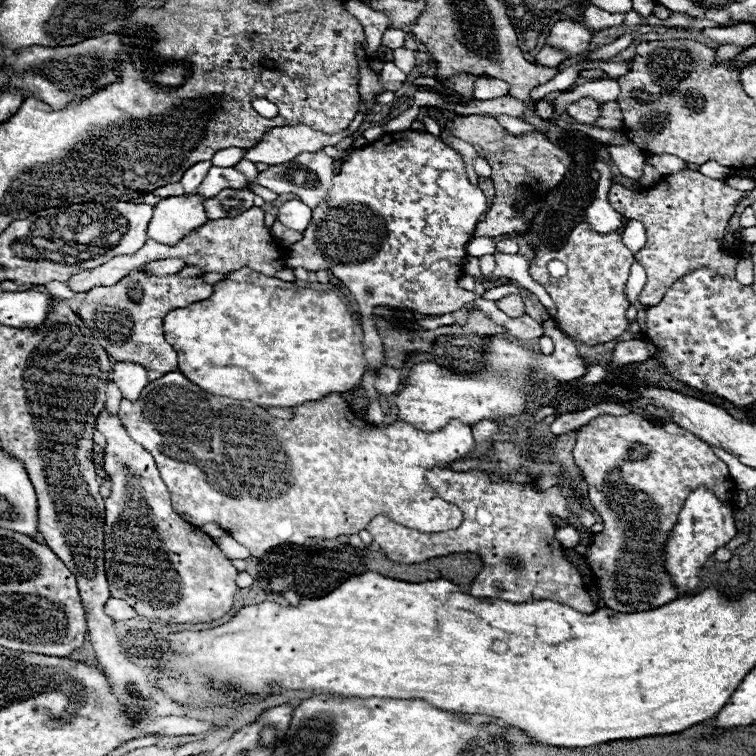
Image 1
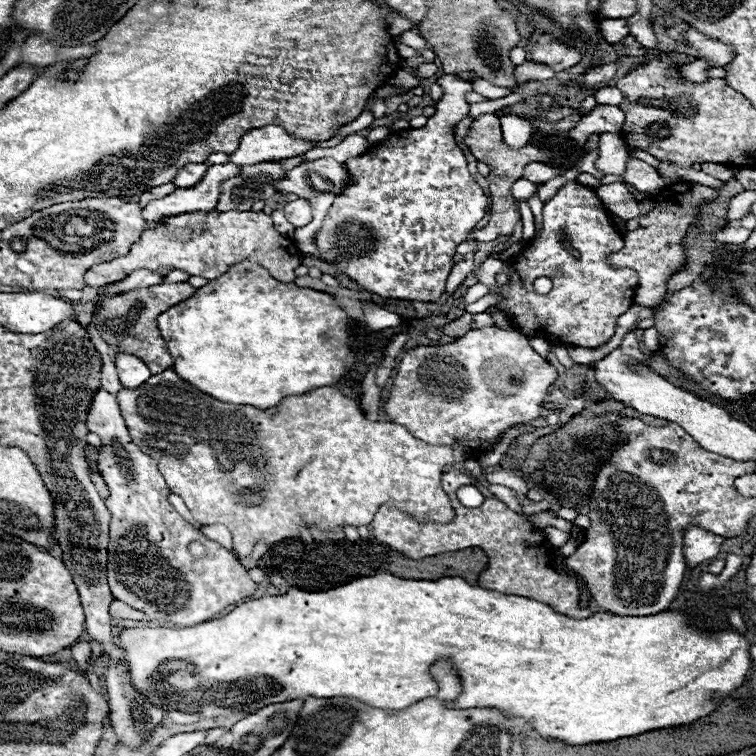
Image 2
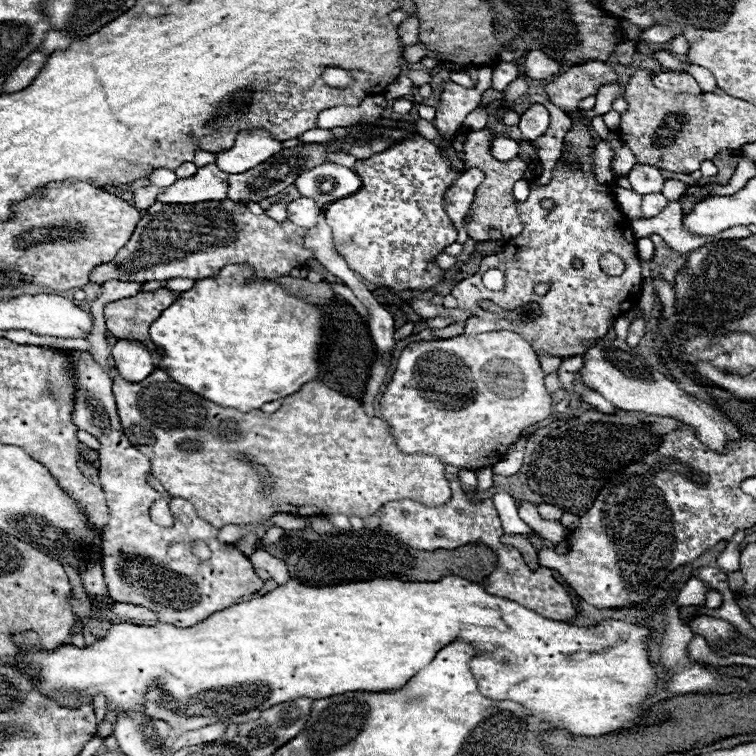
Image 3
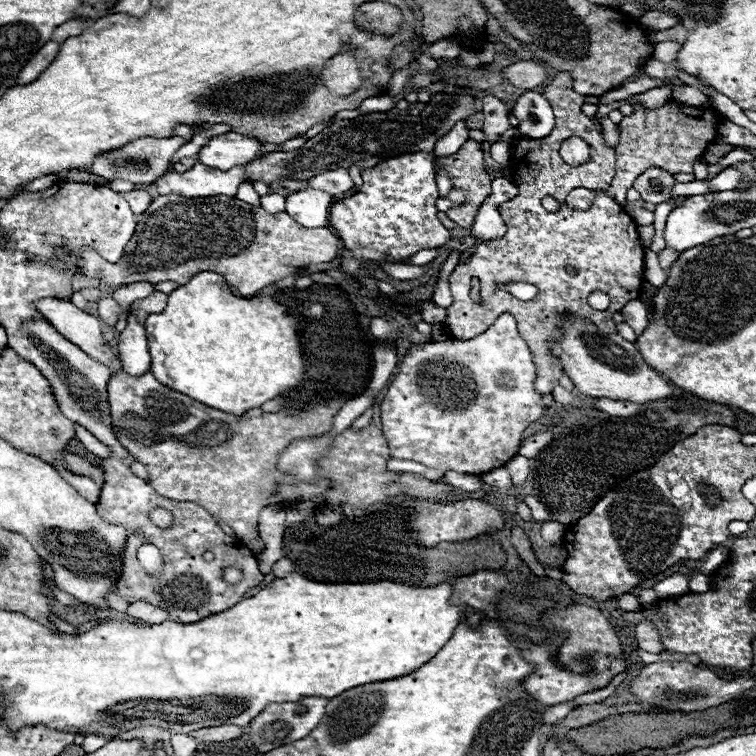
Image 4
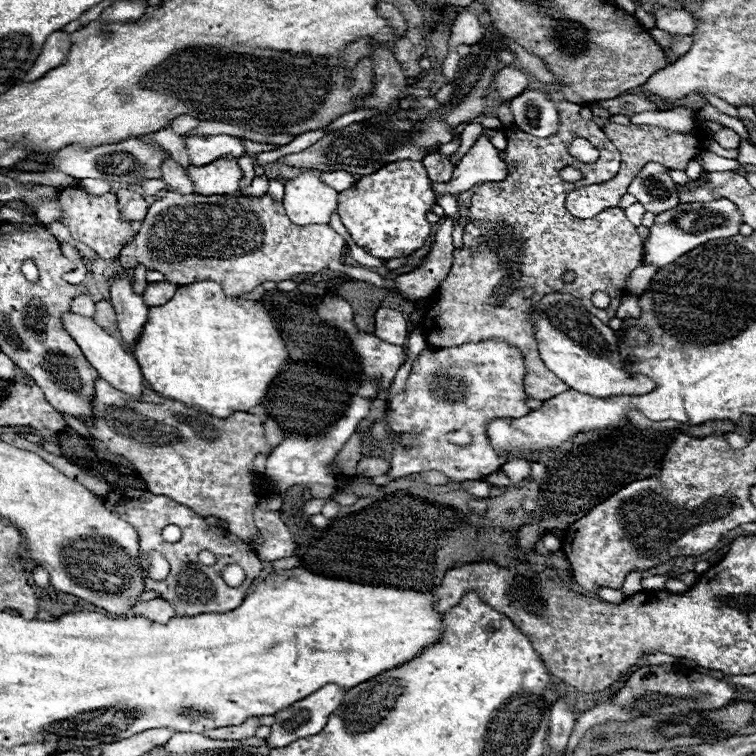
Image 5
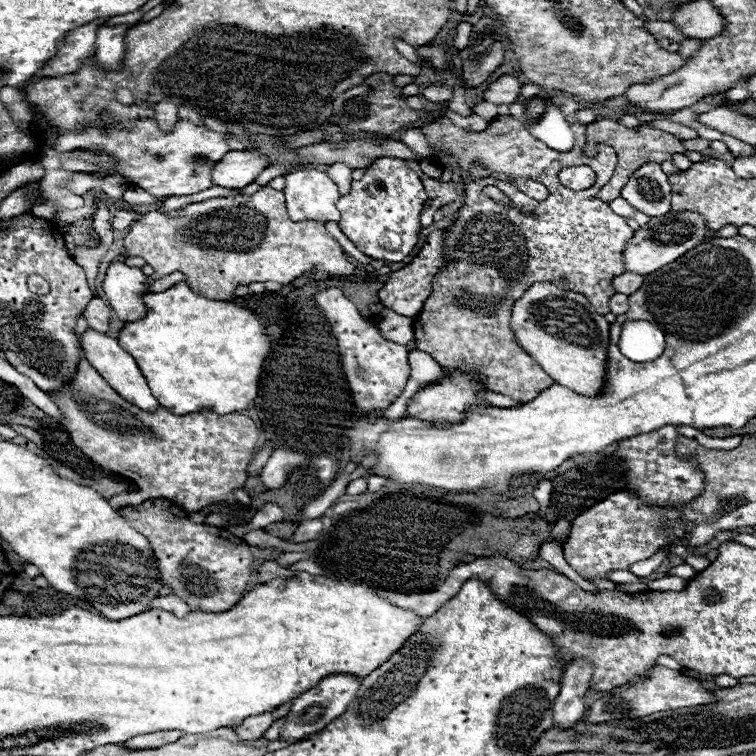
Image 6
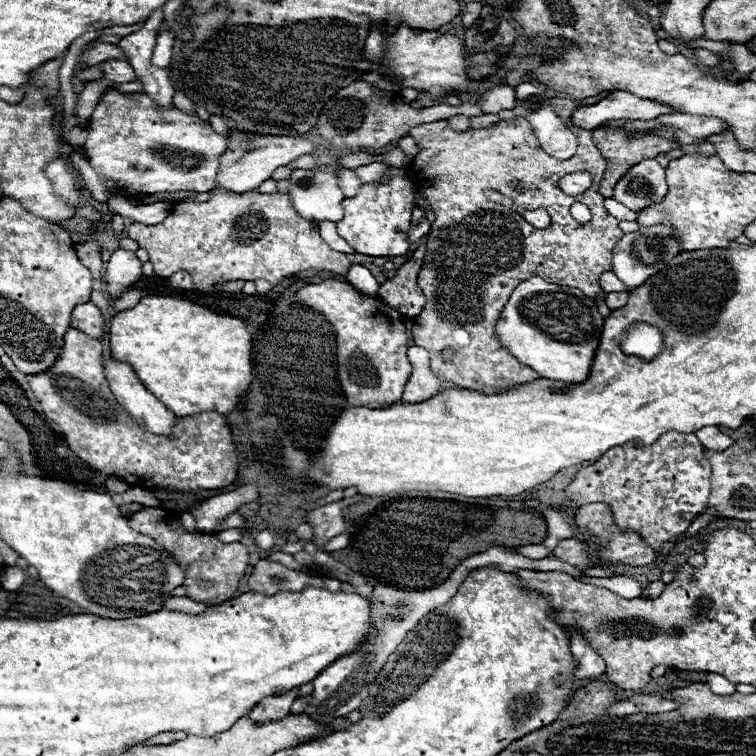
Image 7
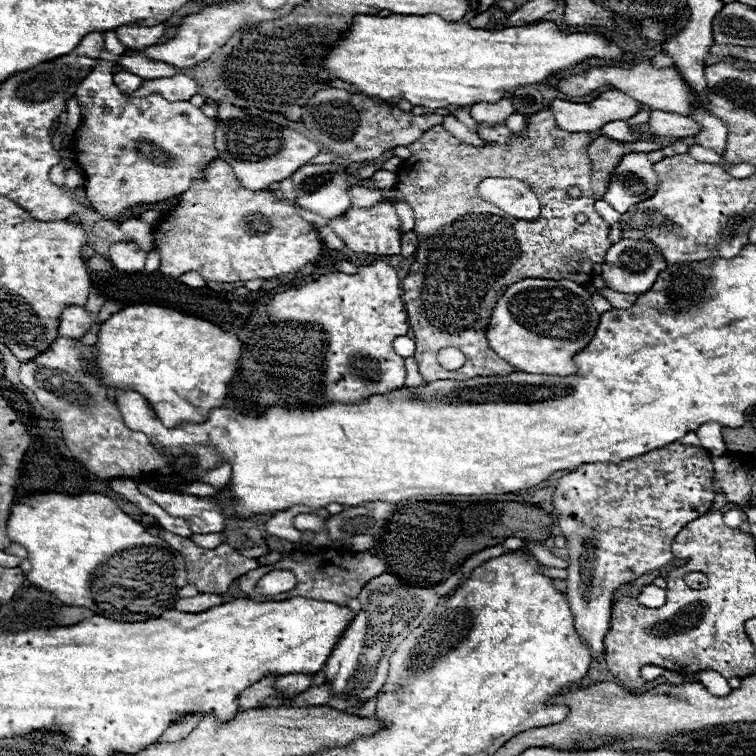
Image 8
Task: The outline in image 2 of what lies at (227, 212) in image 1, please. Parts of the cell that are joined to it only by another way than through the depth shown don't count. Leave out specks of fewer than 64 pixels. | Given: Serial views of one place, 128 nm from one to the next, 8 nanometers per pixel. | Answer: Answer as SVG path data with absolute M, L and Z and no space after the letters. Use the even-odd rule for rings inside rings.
M280 162L276 164L252 164L242 168L242 176L234 176L220 184L220 200L216 210L218 212L246 212L252 208L256 200L260 200L260 186L272 184L274 178L284 176Z

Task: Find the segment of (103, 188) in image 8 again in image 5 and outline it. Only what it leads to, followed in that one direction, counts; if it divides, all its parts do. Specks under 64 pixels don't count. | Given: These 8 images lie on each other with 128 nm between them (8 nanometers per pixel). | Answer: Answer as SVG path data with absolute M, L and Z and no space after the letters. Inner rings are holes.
M220 134L220 136L190 136L186 138L186 148L190 152L192 166L206 166L218 158L242 156L244 144L242 138ZM168 158L164 162L164 168L162 168L162 180L176 192L180 194L192 194L192 184L190 180L186 178L186 168L178 166L172 158Z

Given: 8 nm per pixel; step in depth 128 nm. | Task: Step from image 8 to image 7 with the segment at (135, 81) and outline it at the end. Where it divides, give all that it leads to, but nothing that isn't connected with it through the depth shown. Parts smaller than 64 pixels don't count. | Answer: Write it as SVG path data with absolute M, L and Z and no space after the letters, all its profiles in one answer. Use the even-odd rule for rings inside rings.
M122 58L104 60L104 62L100 62L100 68L104 72L102 80L112 80L112 82L134 82L136 80L132 66Z

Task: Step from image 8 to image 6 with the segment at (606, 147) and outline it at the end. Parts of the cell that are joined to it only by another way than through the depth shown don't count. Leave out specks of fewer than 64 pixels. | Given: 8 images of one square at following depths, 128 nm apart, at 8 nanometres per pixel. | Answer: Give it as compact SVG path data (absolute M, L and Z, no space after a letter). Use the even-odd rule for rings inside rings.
M596 120L596 122L588 124L586 136L588 136L588 142L592 142L592 144L606 142L606 144L612 146L612 148L616 150L616 154L618 154L618 168L616 168L612 180L610 180L604 188L600 188L600 192L598 192L598 198L600 198L602 202L606 202L606 204L612 202L612 200L616 200L616 198L620 196L620 190L624 188L624 184L626 184L628 178L632 176L632 172L634 172L636 168L640 168L642 164L648 164L648 162L662 164L662 162L666 162L666 160L672 160L674 154L686 154L686 152L688 152L688 150L684 148L684 144L682 144L680 138L676 138L676 136L672 136L672 134L668 134L668 132L650 128L650 126L646 126L646 124L636 126L636 128L626 128L626 126L618 124L618 122L612 122L612 120Z

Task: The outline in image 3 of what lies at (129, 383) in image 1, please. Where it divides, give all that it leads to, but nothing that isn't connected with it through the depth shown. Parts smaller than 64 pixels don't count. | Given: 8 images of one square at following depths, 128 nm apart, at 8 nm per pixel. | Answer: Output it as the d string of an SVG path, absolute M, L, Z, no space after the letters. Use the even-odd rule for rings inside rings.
M120 340L112 348L112 358L120 376L128 382L142 382L154 372L150 352L134 340Z

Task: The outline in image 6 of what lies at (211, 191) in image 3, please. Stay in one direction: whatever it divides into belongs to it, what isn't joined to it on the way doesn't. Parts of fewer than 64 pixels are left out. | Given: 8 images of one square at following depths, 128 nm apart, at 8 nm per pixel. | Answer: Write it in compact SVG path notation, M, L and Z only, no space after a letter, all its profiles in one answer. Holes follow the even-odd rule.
M232 150L212 168L212 182L224 188L244 188L252 184L268 164L270 160L260 152Z

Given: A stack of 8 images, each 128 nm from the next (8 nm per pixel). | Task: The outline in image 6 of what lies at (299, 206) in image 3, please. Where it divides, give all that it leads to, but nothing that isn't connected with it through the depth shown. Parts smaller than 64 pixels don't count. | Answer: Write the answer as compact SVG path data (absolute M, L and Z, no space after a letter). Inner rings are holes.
M298 170L286 174L286 210L290 220L304 222L336 222L340 212L336 210L336 200L340 192L326 172L320 170Z

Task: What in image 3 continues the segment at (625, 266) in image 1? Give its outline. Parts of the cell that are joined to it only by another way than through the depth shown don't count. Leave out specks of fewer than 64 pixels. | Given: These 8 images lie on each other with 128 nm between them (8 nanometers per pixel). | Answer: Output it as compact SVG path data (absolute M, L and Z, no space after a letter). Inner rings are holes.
M590 62L566 70L546 86L550 102L572 118L572 128L566 134L566 144L574 154L580 156L580 170L568 170L558 162L550 184L530 188L528 200L518 204L524 232L508 240L500 254L486 256L474 276L456 284L452 296L458 300L458 308L468 308L474 312L474 316L466 320L464 334L512 330L528 340L540 356L552 354L566 360L570 356L582 354L590 344L596 344L598 338L610 332L614 318L636 306L642 288L642 268L636 252L636 238L628 218L614 200L614 188L608 184L598 184L592 174L590 154L594 150L594 142L590 138L588 124L576 116L580 100L586 96L596 96L602 86L616 82L618 76L610 64ZM542 200L552 200L554 208L544 210L540 206ZM604 252L612 252L624 258L626 270L622 276L602 274L598 260ZM576 258L582 260L580 268L574 264ZM492 268L498 268L506 274L506 290L494 292L482 284L482 274ZM538 282L550 284L546 296L534 294L532 288ZM484 300L496 304L500 310L484 310L480 306Z

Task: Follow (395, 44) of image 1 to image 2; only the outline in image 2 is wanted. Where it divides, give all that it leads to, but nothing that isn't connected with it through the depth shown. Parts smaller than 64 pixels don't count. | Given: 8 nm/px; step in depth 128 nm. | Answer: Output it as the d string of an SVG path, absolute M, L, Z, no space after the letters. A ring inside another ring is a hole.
M406 30L406 32L402 32L400 42L402 42L402 44L408 44L408 46L412 46L412 48L416 48L416 50L428 48L428 44L422 40L422 36L420 36L416 30Z

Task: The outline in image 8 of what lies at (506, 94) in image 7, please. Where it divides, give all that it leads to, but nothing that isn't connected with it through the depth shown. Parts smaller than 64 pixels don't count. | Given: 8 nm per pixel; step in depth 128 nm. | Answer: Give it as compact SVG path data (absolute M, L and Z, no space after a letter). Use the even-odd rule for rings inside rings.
M510 98L498 100L498 102L482 102L482 104L474 104L470 108L472 118L480 124L480 122L492 122L488 126L494 126L496 122L504 122L510 114L514 114L514 106L510 102Z

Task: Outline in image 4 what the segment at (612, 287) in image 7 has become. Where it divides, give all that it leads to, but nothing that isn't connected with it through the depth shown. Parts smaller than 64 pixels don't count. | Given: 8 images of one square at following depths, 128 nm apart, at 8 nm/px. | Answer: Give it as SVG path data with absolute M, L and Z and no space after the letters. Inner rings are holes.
M664 248L664 250L658 254L660 266L662 266L664 270L668 270L668 268L678 260L678 256L680 256L680 252L676 252L676 250L672 250L672 248Z

